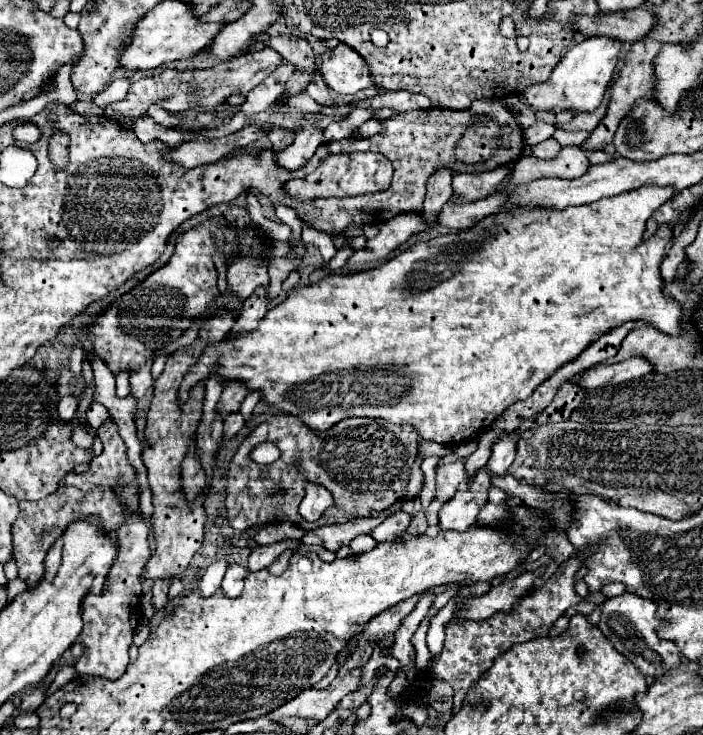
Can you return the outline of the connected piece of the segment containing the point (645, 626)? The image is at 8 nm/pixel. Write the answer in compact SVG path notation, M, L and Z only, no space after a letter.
M631 593L611 597L601 605L601 619L599 629L607 637L607 641L623 653L629 661L635 661L635 667L649 679L655 681L659 675L663 675L667 669L679 665L683 661L679 647L673 641L665 641L657 635L657 627L661 625L661 619L655 615L655 603L643 597L635 597Z

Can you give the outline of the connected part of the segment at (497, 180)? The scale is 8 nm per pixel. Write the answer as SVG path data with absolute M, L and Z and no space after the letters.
M497 167L485 173L461 173L453 177L453 195L449 199L451 205L475 203L479 199L489 197L497 191L497 185L507 181L511 171L507 167Z

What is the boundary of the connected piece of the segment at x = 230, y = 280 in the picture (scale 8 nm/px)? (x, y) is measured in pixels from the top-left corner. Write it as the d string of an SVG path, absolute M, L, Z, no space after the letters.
M231 257L227 269L227 285L239 301L251 297L257 287L267 287L269 285L267 259Z

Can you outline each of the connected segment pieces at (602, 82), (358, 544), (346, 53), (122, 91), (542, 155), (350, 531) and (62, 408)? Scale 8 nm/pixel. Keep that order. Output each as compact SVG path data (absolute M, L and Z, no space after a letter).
M589 37L579 45L573 45L561 61L555 65L551 77L541 83L533 85L527 91L523 91L523 99L527 105L539 111L551 111L551 109L563 109L563 111L595 111L601 105L601 99L605 95L605 89L613 77L613 71L617 67L621 45L617 41L611 41L609 37Z
M359 535L359 537L355 537L349 545L351 545L351 551L357 555L357 553L371 551L371 549L377 545L377 541L375 541L371 535Z
M345 43L323 53L323 67L319 69L323 81L341 95L353 95L361 89L373 87L373 75L365 59Z
M115 79L103 93L99 93L97 97L95 97L95 105L99 105L99 107L107 107L107 105L111 105L111 103L117 103L117 101L123 101L125 99L125 95L129 93L129 87L131 87L131 83L129 83L129 79Z
M549 137L547 141L531 147L531 153L533 153L537 159L553 159L553 157L559 155L561 149L563 149L563 147L559 145L559 141L555 141L553 137Z
M389 507L383 513L373 513L371 517L365 519L351 519L343 525L327 525L327 527L319 527L315 529L315 535L311 535L313 531L307 531L301 539L301 543L309 543L309 545L323 545L331 551L337 551L341 545L347 545L355 535L359 533L371 533L385 517L393 515L399 507Z
M63 397L63 399L59 401L59 405L57 405L59 419L61 419L61 421L71 421L73 415L75 415L75 411L77 411L77 405L79 405L77 397Z

